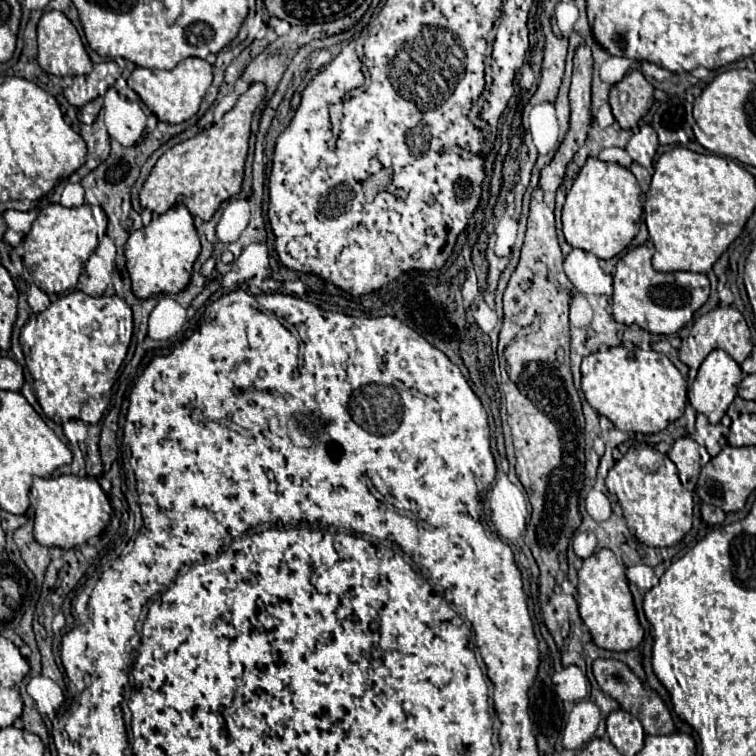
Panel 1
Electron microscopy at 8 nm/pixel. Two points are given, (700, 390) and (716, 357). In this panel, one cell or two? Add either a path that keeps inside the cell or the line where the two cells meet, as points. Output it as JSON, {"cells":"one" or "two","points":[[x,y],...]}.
{"cells":"one","points":[[707,372]]}

